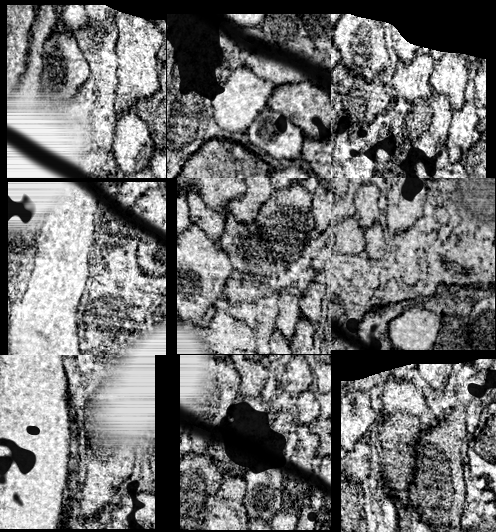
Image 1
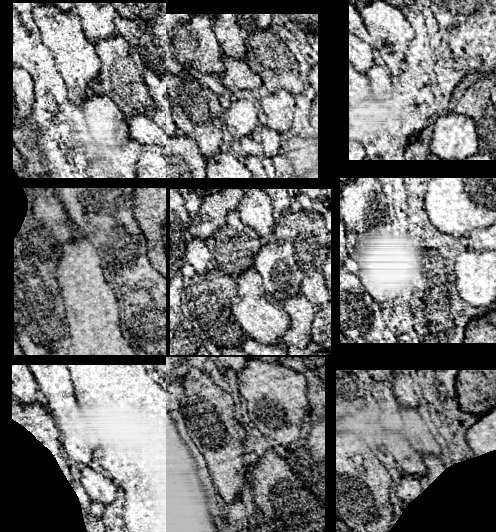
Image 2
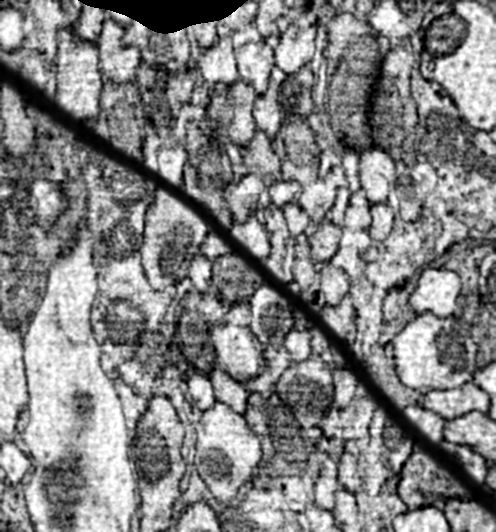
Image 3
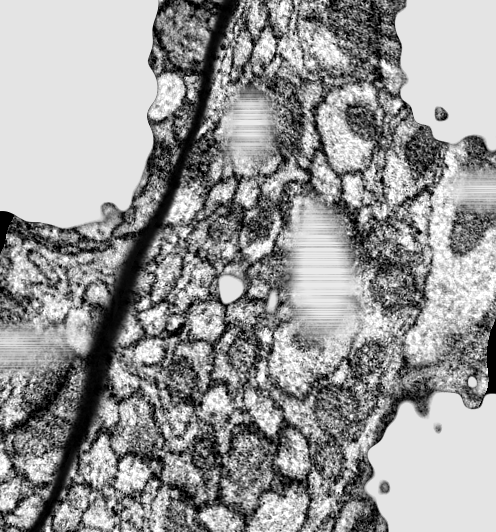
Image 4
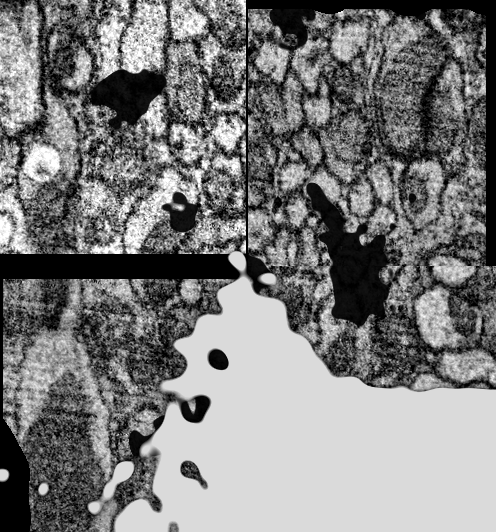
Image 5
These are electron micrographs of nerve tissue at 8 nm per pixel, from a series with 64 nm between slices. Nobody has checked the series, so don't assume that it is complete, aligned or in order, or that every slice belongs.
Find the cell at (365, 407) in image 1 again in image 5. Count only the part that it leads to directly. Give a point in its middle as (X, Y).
(349, 39)

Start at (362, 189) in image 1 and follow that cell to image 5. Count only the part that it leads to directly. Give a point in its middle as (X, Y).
(378, 173)

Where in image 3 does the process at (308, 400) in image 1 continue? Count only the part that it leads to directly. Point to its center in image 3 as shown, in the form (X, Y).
(297, 221)

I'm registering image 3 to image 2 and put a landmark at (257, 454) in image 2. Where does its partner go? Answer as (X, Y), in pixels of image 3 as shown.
(189, 493)

